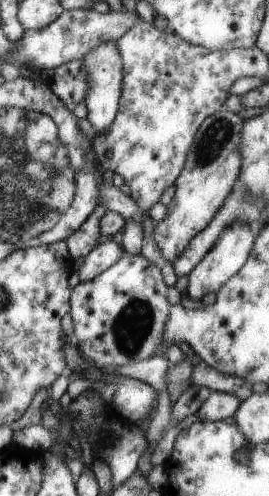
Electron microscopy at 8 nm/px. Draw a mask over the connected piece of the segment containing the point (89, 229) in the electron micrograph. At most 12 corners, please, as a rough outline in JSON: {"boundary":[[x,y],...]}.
{"boundary":[[105,205],[64,240],[72,260],[84,257],[102,240],[99,219]]}

